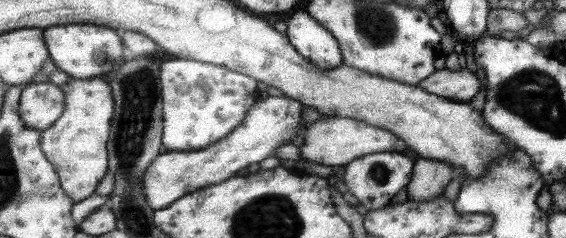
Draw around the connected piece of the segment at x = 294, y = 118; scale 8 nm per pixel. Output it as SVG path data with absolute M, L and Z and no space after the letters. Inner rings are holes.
M268 96L260 99L247 112L247 118L235 127L235 130L221 138L218 142L195 151L168 151L159 154L149 163L147 173L143 175L142 189L146 201L156 212L173 204L179 197L201 190L211 185L221 184L221 181L233 177L239 169L249 167L251 163L273 159L275 151L291 143L291 139L304 131L301 127L303 103L288 96Z

